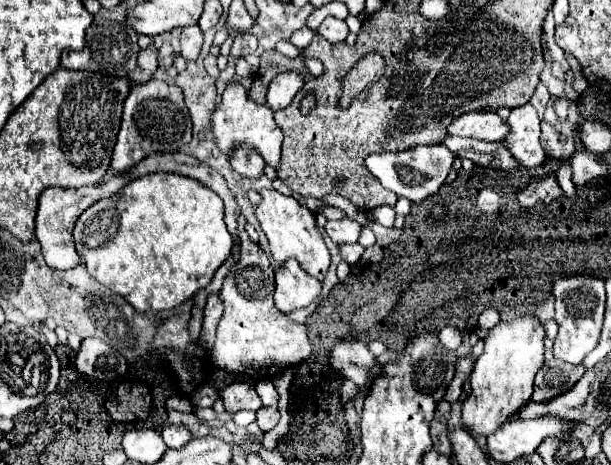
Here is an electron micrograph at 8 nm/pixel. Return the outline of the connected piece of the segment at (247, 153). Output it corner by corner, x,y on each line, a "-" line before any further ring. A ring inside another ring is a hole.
238,145
230,151
230,163
236,173
244,177
260,177
264,173
264,159
262,155
248,145

